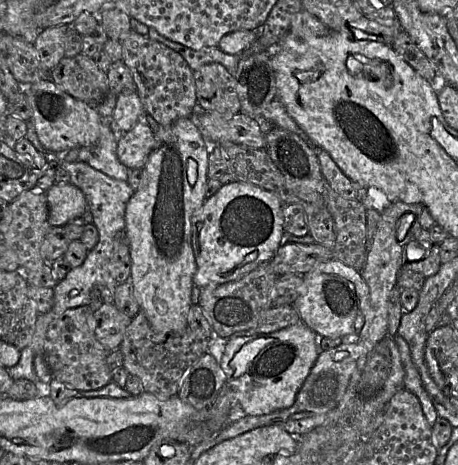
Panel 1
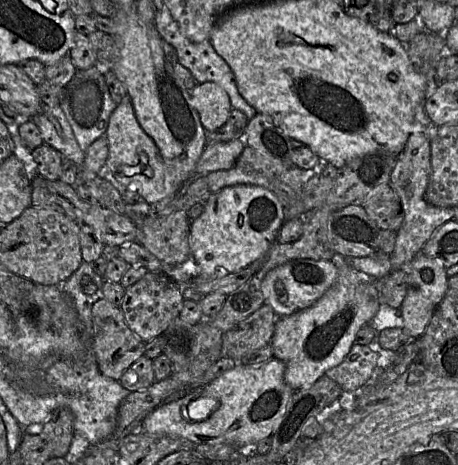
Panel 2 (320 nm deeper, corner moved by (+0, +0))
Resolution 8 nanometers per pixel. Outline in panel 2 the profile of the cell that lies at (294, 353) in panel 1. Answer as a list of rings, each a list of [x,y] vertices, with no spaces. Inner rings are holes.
[[[335,255],[335,257],[331,259],[331,261],[335,262],[335,264],[338,267],[338,278],[335,284],[329,290],[327,290],[325,294],[322,297],[320,297],[312,306],[295,312],[290,316],[278,317],[276,319],[274,334],[270,342],[273,349],[273,357],[281,360],[285,364],[284,380],[287,383],[287,385],[294,391],[311,386],[315,381],[322,377],[327,370],[339,365],[345,359],[351,347],[355,344],[355,337],[358,330],[362,328],[364,325],[370,324],[371,320],[375,317],[379,310],[380,285],[377,286],[375,283],[373,283],[371,277],[350,267],[343,259],[345,258],[339,255]]]

